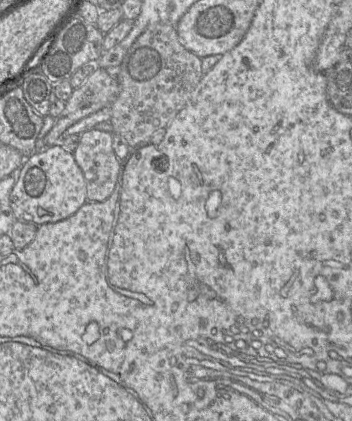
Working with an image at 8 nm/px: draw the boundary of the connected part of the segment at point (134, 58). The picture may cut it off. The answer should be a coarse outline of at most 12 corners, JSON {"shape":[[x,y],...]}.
{"shape":[[149,26],[113,73],[112,133],[163,130],[203,76],[176,26]]}

